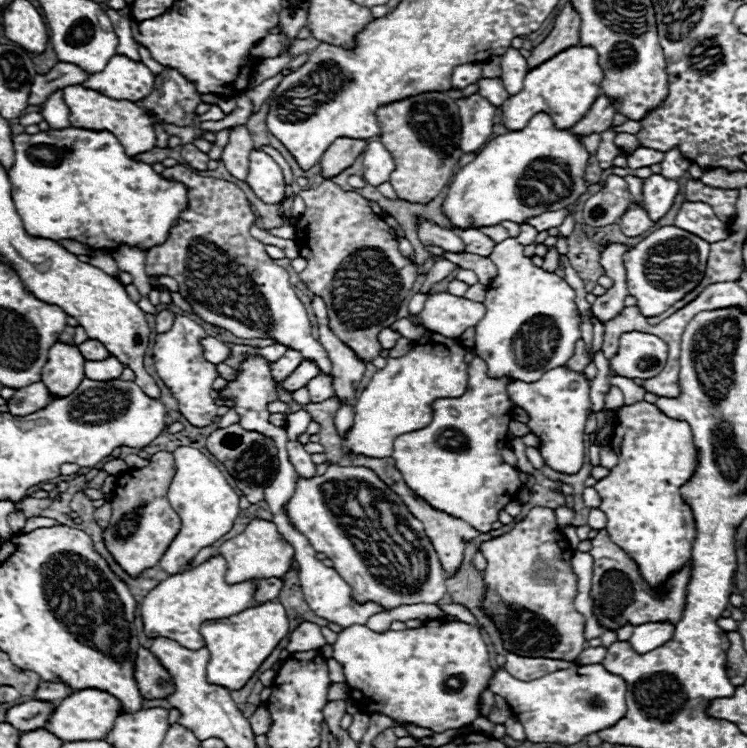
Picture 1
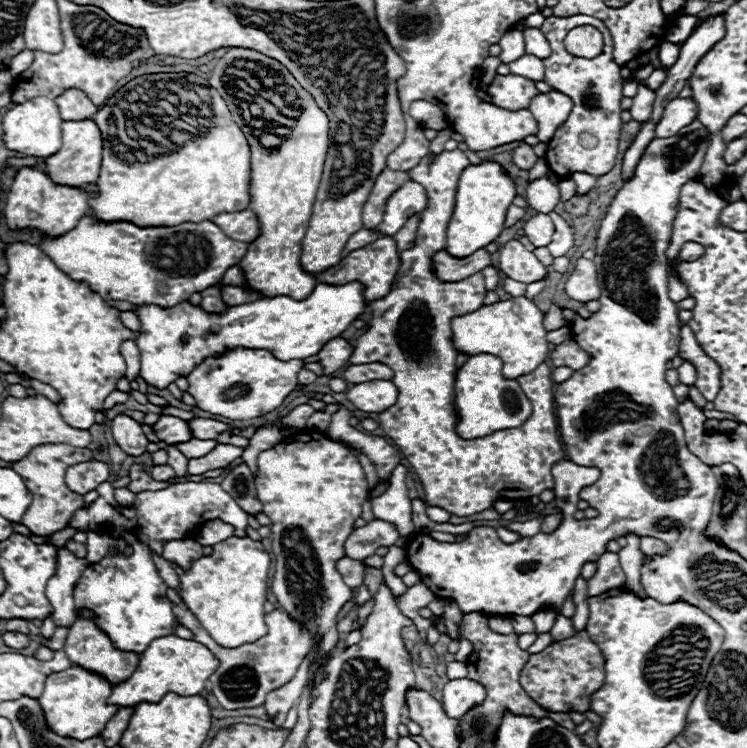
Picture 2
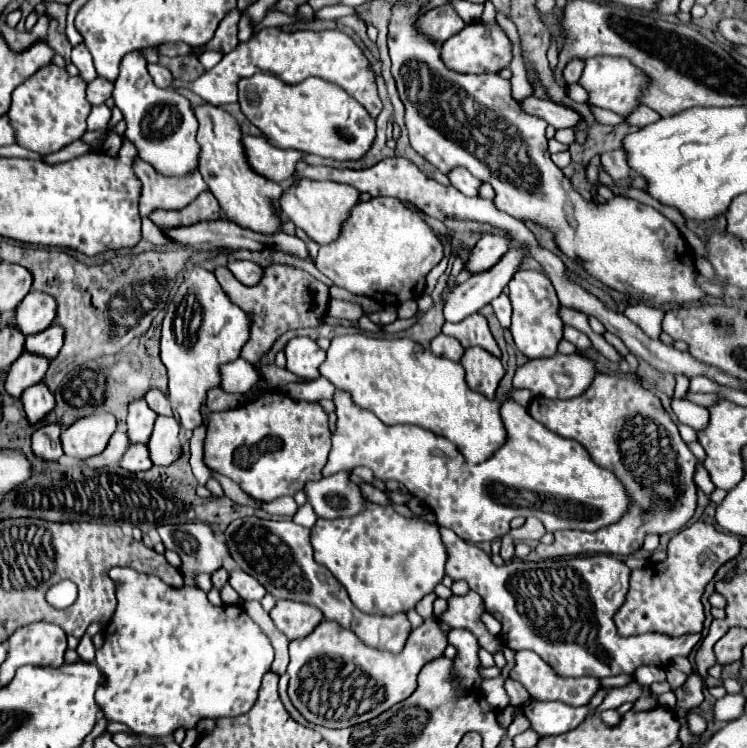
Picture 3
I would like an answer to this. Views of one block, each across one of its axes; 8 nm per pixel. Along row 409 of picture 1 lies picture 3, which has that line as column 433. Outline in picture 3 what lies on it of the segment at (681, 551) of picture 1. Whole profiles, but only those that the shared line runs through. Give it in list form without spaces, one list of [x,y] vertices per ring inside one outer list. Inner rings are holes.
[[[428,618],[428,620],[424,620],[424,624],[422,624],[422,626],[420,626],[420,628],[416,628],[416,630],[412,630],[412,632],[410,632],[410,636],[408,636],[408,642],[406,642],[406,646],[404,646],[404,650],[402,650],[402,652],[400,652],[400,654],[390,654],[390,652],[384,652],[384,650],[376,650],[376,648],[370,648],[370,646],[364,646],[364,644],[362,644],[362,642],[360,642],[360,640],[358,640],[358,638],[356,638],[356,634],[354,634],[354,632],[352,632],[352,630],[346,630],[346,628],[342,628],[342,626],[340,626],[340,624],[336,624],[336,622],[328,622],[328,620],[322,620],[322,622],[320,622],[320,624],[318,624],[318,626],[316,626],[316,628],[314,628],[314,632],[312,632],[312,634],[310,634],[310,636],[306,636],[306,638],[302,638],[302,640],[292,640],[292,642],[290,642],[290,664],[288,664],[288,676],[290,676],[290,682],[288,682],[288,696],[290,696],[290,700],[292,700],[292,704],[294,704],[294,706],[296,706],[296,710],[298,710],[298,712],[300,712],[300,714],[302,714],[302,716],[304,716],[304,718],[306,718],[306,720],[308,720],[308,722],[312,722],[312,724],[318,724],[318,722],[320,722],[320,724],[322,724],[322,726],[326,726],[326,728],[348,728],[348,726],[354,726],[354,724],[356,724],[356,722],[358,722],[358,720],[360,720],[360,722],[362,722],[362,720],[370,720],[370,718],[374,718],[374,716],[378,716],[378,714],[382,714],[382,712],[384,712],[384,710],[388,710],[388,708],[392,708],[392,706],[394,706],[394,704],[398,704],[398,702],[402,702],[402,700],[406,700],[406,698],[408,698],[408,696],[410,696],[410,694],[412,694],[412,692],[414,692],[414,690],[416,690],[416,676],[418,676],[418,672],[420,672],[420,668],[422,668],[422,666],[424,666],[424,664],[426,664],[426,662],[428,662],[428,660],[434,660],[434,658],[436,658],[436,656],[440,656],[440,654],[442,654],[442,652],[444,652],[444,648],[446,648],[446,646],[448,646],[448,642],[446,642],[446,636],[444,636],[444,634],[442,634],[442,632],[440,632],[440,628],[438,628],[438,620],[434,620],[434,618]],[[318,652],[321,652],[321,656],[327,656],[332,660],[340,658],[345,663],[351,662],[352,664],[354,664],[354,666],[356,666],[356,668],[360,668],[360,670],[362,670],[362,672],[364,672],[364,674],[366,674],[366,676],[368,676],[368,678],[372,678],[372,680],[374,680],[374,684],[372,684],[372,688],[368,688],[368,692],[364,692],[364,694],[360,694],[360,696],[352,696],[352,694],[350,694],[350,698],[352,698],[352,702],[356,702],[356,704],[348,704],[348,702],[346,702],[346,700],[342,700],[342,702],[340,702],[340,706],[338,706],[338,710],[310,710],[310,708],[308,708],[308,706],[306,706],[306,704],[300,704],[300,676],[298,676],[298,674],[300,674],[300,668],[304,668],[304,664],[308,664],[311,660],[313,660],[314,658],[317,658]]]

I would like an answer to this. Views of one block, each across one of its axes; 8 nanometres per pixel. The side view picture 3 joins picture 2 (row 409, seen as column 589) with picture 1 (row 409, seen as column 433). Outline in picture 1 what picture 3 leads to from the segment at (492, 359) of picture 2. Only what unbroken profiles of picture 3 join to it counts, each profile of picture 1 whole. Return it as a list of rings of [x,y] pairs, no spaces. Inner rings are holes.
[[[478,356],[468,364],[468,388],[460,398],[440,398],[434,402],[434,418],[432,422],[416,432],[402,434],[394,442],[392,458],[396,462],[396,468],[400,470],[404,482],[408,488],[414,490],[414,494],[422,500],[426,500],[432,508],[446,512],[450,516],[456,516],[464,522],[468,522],[474,530],[488,534],[492,530],[492,524],[498,520],[498,514],[516,498],[522,480],[518,478],[518,472],[514,466],[506,464],[500,456],[500,450],[508,432],[510,424],[510,412],[514,404],[510,402],[506,394],[506,382],[510,378],[488,378],[486,376],[486,362]]]

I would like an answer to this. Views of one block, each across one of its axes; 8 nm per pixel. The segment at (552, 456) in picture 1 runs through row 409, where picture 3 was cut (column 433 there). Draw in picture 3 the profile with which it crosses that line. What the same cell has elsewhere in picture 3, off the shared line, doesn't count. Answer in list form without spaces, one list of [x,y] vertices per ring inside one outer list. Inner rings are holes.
[[[367,502],[360,516],[342,520],[318,520],[312,528],[312,546],[316,560],[338,578],[338,582],[348,590],[354,606],[366,614],[392,616],[398,612],[408,612],[426,594],[434,592],[434,588],[446,576],[448,550],[442,542],[440,526],[422,518],[406,518],[391,506]]]

